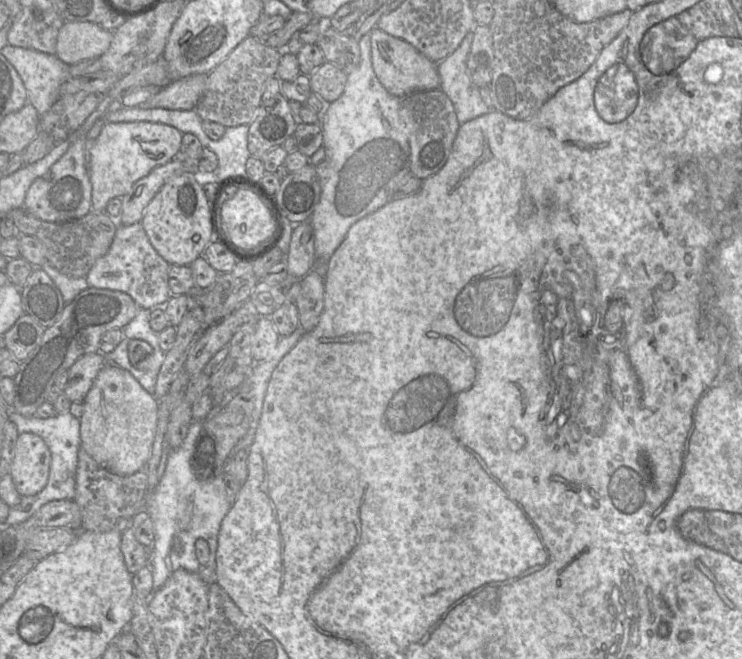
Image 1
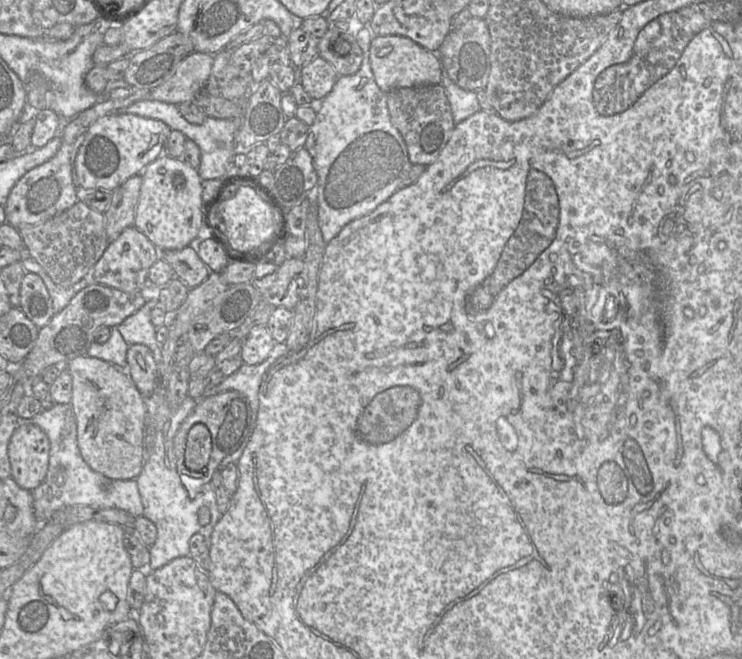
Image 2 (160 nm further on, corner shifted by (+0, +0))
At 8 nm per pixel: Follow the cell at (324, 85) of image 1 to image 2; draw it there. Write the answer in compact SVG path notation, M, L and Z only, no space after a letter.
M320 55L301 67L301 85L314 100L324 99L338 77L333 66Z

